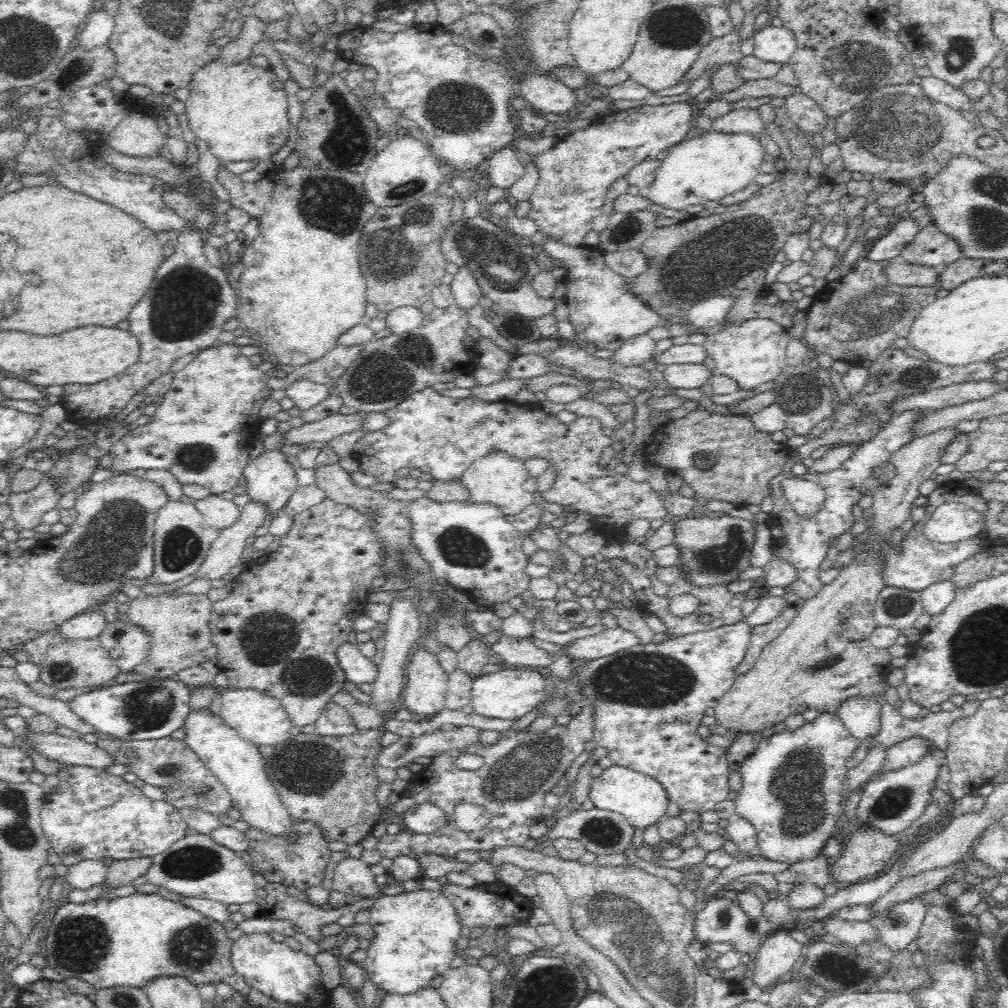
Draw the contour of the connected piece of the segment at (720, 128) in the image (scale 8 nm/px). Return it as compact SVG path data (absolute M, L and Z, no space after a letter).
M756 108L736 109L724 116L713 120L711 130L714 132L747 132L759 135L764 132L766 125Z

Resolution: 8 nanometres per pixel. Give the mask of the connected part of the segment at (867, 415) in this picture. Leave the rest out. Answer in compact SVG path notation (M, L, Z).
M886 349L882 351L872 365L866 368L866 384L862 390L849 394L846 400L833 404L831 412L831 425L820 436L804 442L798 452L803 456L810 456L812 451L830 446L864 446L872 442L873 436L878 434L886 423L897 414L890 406L898 397L922 394L930 389L950 386L972 380L990 380L999 371L995 360L972 363L961 367L949 367L936 364L930 360L913 357L908 350Z

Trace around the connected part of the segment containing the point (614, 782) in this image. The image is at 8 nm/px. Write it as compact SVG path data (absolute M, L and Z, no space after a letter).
M614 765L604 770L598 778L593 780L589 798L597 809L622 814L632 825L632 828L642 828L642 830L656 824L660 818L667 814L666 808L669 802L666 791L658 783L658 780L640 772Z

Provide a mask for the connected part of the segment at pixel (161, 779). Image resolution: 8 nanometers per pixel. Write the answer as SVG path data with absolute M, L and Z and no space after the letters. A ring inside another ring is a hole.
M103 736L97 745L113 756L116 763L130 765L132 773L138 776L146 784L154 785L164 789L166 794L165 801L169 802L177 809L184 806L194 806L209 812L210 814L224 814L230 808L232 801L227 789L207 770L203 762L196 756L196 753L184 742L174 739L171 736L159 739L144 739L143 741L119 741L108 740ZM128 756L132 756L133 762L128 761Z

